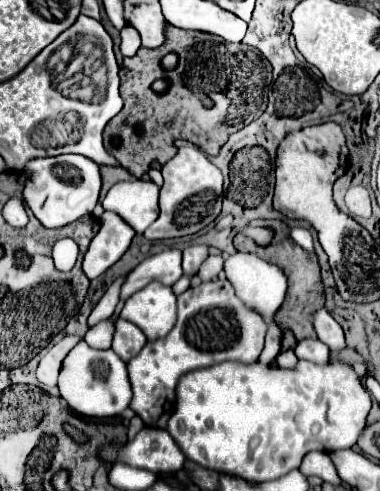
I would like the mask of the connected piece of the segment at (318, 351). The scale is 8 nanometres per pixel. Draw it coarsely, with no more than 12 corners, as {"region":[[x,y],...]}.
{"region":[[321,340],[297,344],[297,358],[327,364],[329,348]]}

